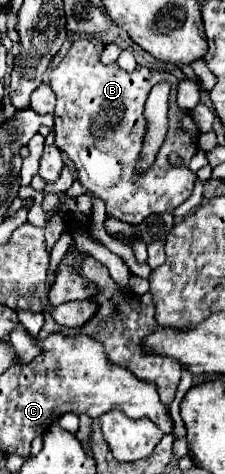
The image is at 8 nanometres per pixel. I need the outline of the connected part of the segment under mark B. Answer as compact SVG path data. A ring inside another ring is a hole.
M75 40L61 64L51 70L49 84L57 96L53 126L55 144L59 150L65 150L69 160L75 164L79 182L105 202L107 216L137 226L149 214L173 212L189 198L197 174L187 168L187 162L197 152L201 132L191 112L181 110L175 102L175 84L179 80L173 74L157 72L141 64L133 72L125 72L117 66L117 62L103 64L103 50L105 44L101 40ZM163 80L173 84L169 94L169 134L153 168L147 174L135 174L135 164L139 160L145 136L145 100L151 88ZM171 152L177 152L185 164L171 168L167 162Z

